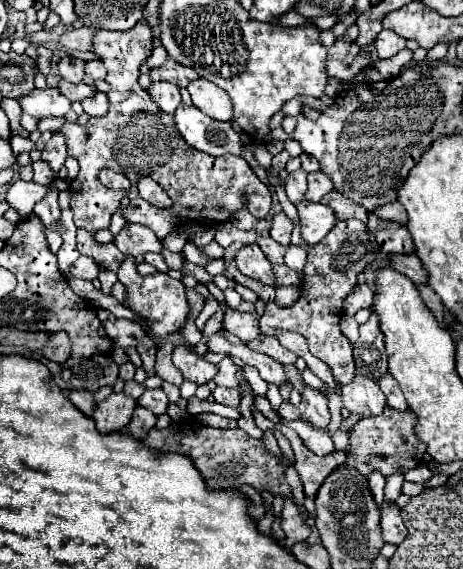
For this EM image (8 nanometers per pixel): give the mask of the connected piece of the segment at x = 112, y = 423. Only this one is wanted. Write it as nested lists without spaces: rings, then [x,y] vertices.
[[[124,392],[120,394],[110,394],[104,402],[100,402],[94,410],[94,422],[96,430],[100,434],[110,434],[110,432],[120,432],[132,418],[132,412],[136,408],[136,400],[126,396]]]

